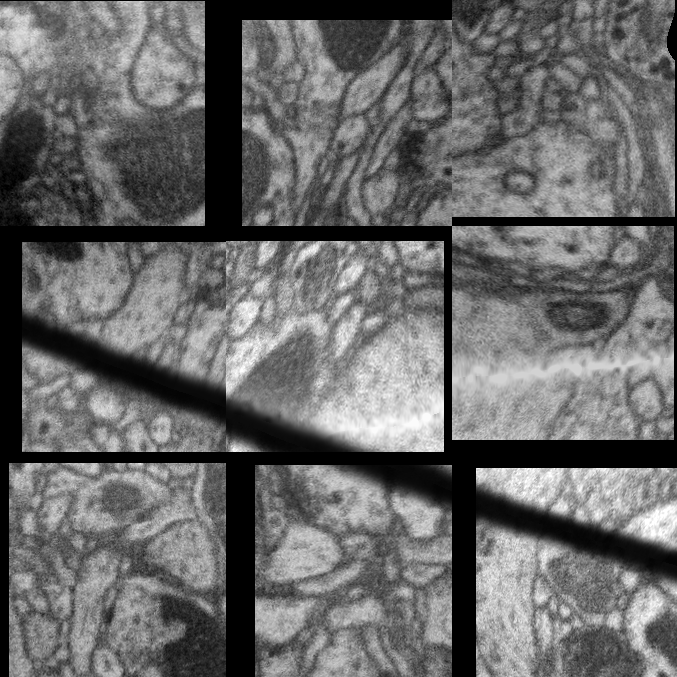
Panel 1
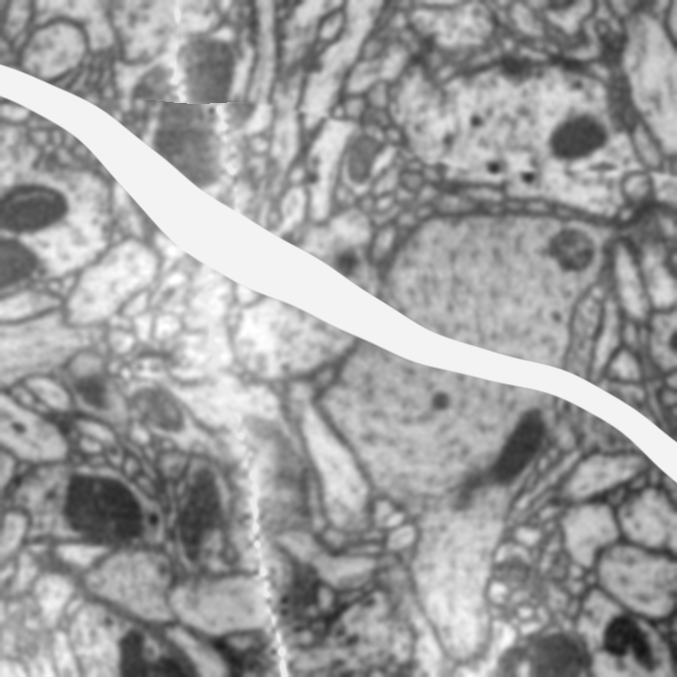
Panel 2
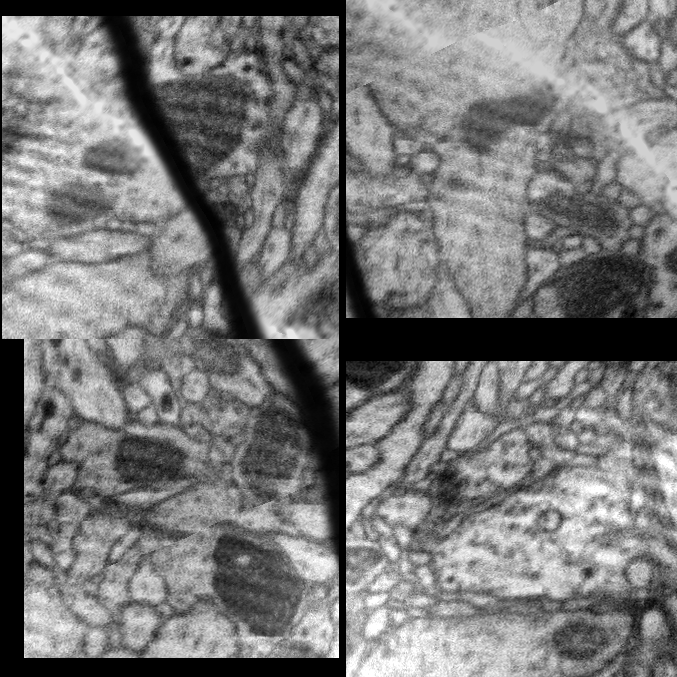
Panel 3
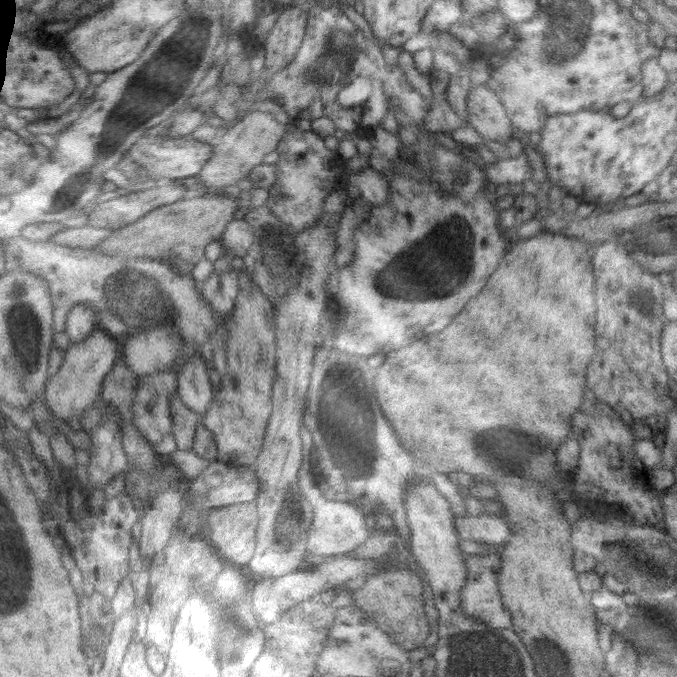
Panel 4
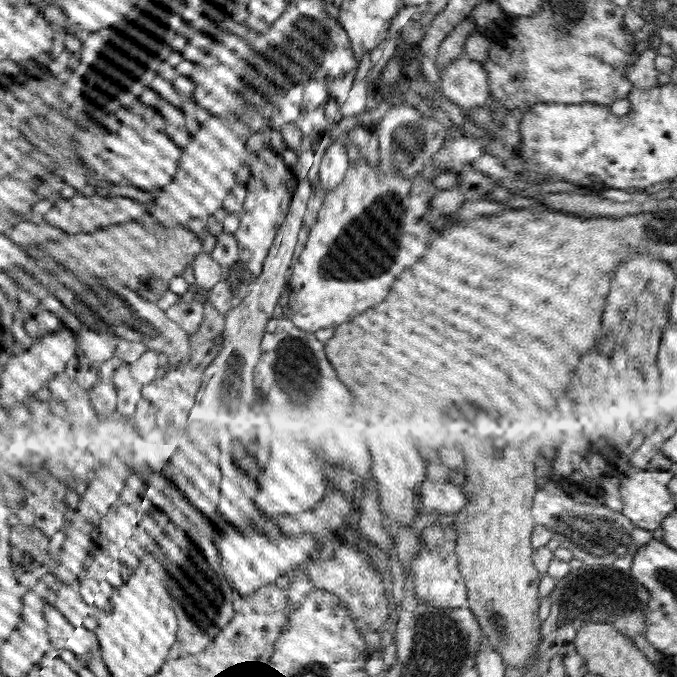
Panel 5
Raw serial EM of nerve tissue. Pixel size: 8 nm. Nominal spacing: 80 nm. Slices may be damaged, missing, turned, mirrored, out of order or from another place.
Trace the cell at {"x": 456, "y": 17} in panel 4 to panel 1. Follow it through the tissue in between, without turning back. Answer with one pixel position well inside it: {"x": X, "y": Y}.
{"x": 351, "y": 136}

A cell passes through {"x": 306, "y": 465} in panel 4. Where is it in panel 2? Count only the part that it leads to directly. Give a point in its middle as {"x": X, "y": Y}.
{"x": 213, "y": 608}

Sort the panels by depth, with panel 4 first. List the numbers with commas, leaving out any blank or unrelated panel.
4, 5, 1, 3, 2

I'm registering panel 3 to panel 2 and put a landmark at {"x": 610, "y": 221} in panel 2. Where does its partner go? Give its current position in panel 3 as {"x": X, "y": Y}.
{"x": 620, "y": 610}

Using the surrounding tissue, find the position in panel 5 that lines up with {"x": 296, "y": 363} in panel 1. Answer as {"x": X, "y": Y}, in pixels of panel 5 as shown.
{"x": 382, "y": 231}

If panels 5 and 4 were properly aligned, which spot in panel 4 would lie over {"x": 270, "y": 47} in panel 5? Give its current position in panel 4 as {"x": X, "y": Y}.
{"x": 299, "y": 60}

